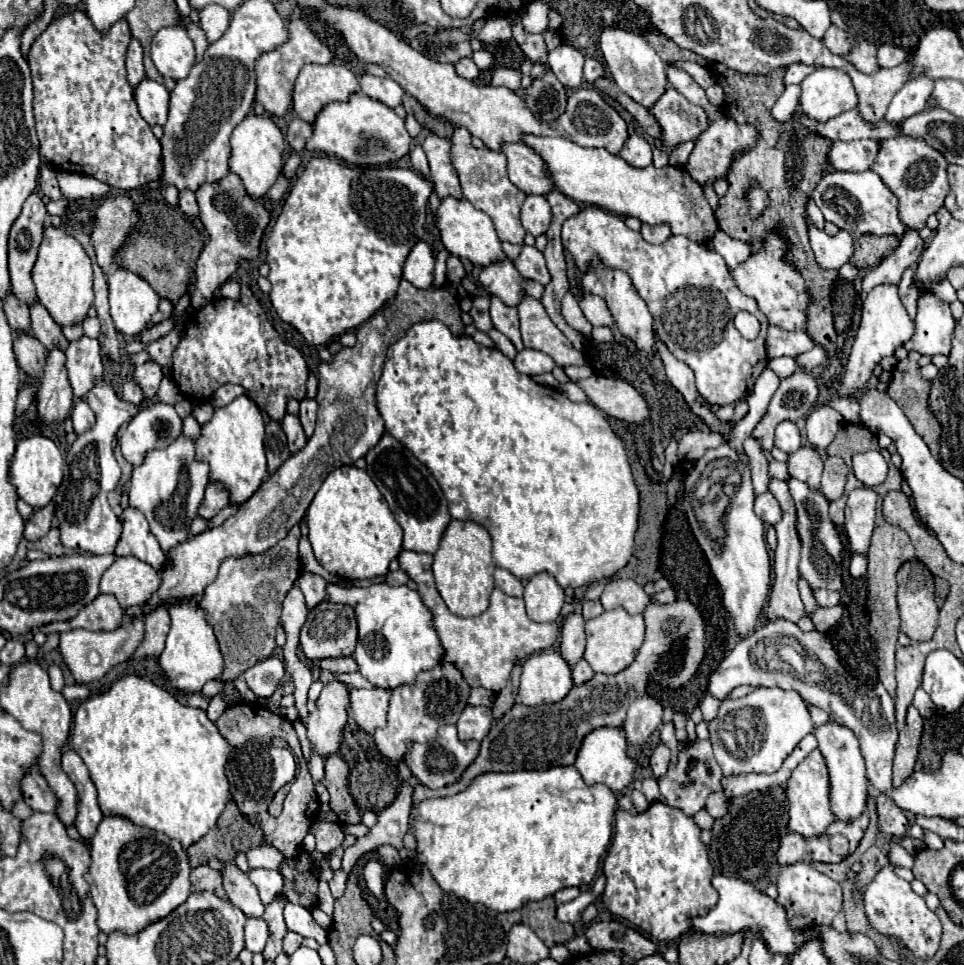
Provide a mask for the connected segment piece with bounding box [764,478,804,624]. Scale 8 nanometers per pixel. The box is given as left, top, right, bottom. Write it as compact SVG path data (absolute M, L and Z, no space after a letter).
M770 478L768 490L776 496L776 500L780 502L782 508L782 520L778 524L774 524L776 532L778 532L778 548L774 554L774 586L768 598L768 604L764 608L766 618L768 620L788 620L798 624L798 620L804 616L804 606L798 594L798 556L800 556L800 540L796 536L796 510L794 510L794 500L788 492L788 484L776 478Z

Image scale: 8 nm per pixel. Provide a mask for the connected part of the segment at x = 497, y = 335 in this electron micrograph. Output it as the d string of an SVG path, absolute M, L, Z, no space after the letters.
M492 328L492 330L488 332L488 336L496 342L496 348L500 348L500 352L504 352L510 360L514 360L514 358L516 358L516 354L518 354L518 352L516 352L514 344L512 344L512 342L502 334L502 332L498 332L498 330L494 330L494 328Z

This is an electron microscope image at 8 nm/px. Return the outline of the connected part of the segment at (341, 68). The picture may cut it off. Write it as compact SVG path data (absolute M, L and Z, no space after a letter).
M304 64L294 84L292 110L296 116L312 124L324 104L334 100L344 102L352 92L358 90L360 86L356 76L344 64Z

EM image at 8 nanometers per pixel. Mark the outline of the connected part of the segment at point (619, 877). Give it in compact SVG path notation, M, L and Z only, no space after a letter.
M662 802L650 804L650 808L642 814L632 816L630 812L616 810L616 834L610 844L610 850L604 860L604 876L606 888L602 894L602 902L614 916L620 916L634 926L648 932L654 940L674 940L682 932L690 928L688 916L696 916L696 912L704 912L704 908L712 908L718 900L716 890L712 888L712 866L708 862L706 846L700 842L700 828L694 824L690 816L676 808L668 808Z

